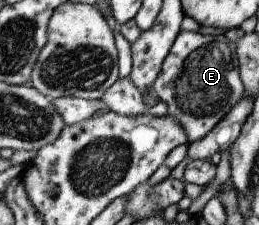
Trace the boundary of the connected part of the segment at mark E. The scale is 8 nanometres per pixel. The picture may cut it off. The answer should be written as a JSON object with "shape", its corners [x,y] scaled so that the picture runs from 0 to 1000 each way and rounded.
{"shape":[[[687,138],[579,391],[606,444],[641,467],[645,511],[718,591],[722,636],[792,609],[938,422],[915,293],[907,191],[880,187],[865,156]]]}

